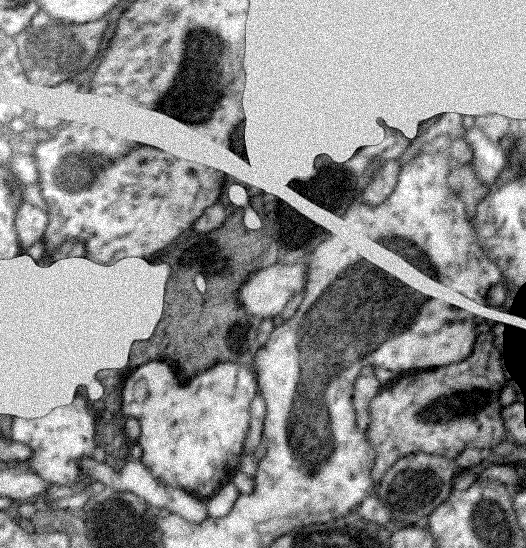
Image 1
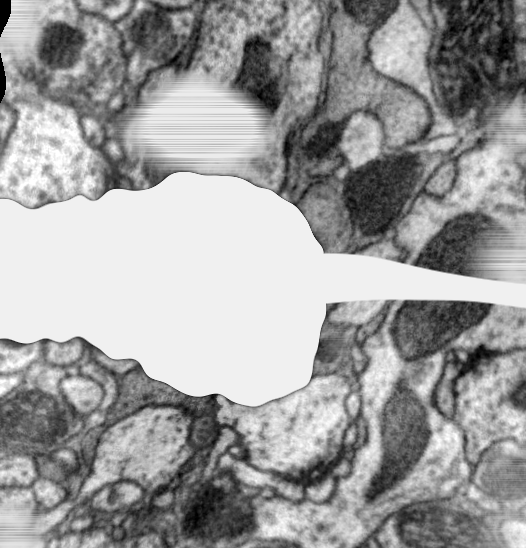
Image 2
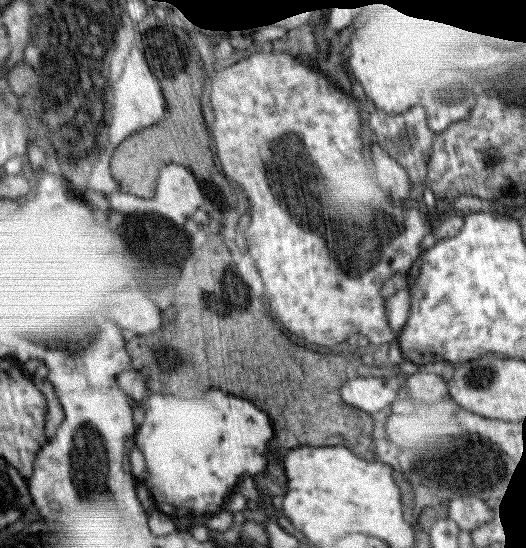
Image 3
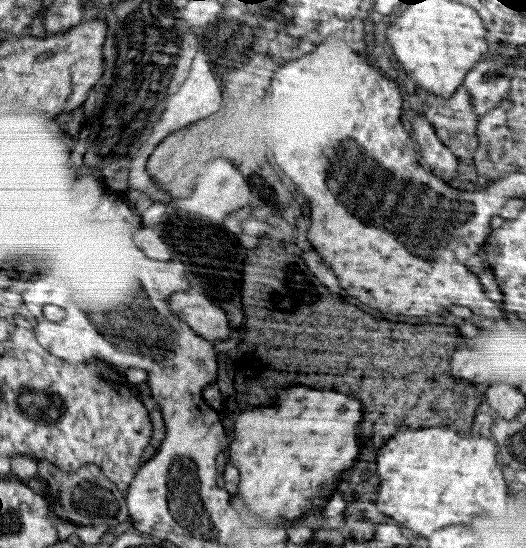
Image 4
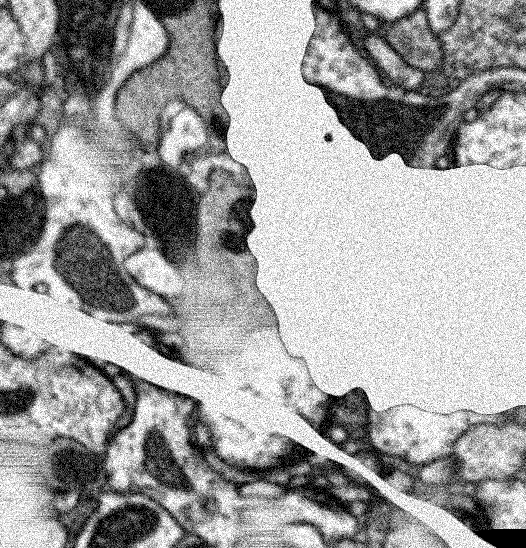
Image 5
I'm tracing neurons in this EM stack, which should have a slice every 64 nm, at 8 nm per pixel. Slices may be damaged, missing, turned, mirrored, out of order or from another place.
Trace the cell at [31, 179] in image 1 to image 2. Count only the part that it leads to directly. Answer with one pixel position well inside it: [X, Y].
[112, 150]

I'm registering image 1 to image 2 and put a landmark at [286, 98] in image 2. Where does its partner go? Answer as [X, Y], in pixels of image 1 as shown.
[236, 96]

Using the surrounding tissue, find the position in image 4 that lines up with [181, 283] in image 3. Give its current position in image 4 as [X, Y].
[249, 289]

